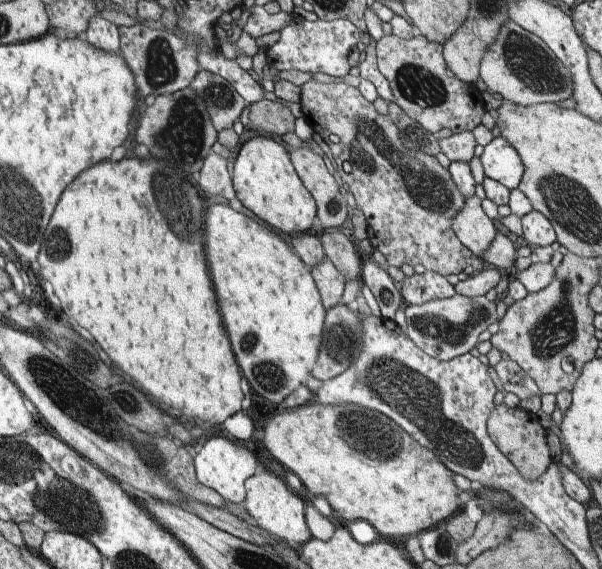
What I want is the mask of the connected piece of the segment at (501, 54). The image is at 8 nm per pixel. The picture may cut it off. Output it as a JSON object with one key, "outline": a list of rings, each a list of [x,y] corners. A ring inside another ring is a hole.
{"outline":[[[513,20],[503,22],[495,42],[485,52],[480,77],[491,94],[499,93],[507,101],[522,106],[558,103],[573,96],[573,78],[567,66],[556,58],[541,38],[524,30]]]}

